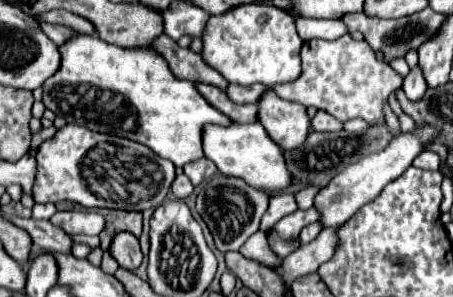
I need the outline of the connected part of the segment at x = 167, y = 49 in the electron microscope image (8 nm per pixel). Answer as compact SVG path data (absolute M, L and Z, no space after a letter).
M160 34L158 38L154 38L152 48L158 54L162 54L162 58L166 58L166 62L176 78L190 80L190 82L204 82L204 84L212 84L212 86L226 90L228 82L224 80L224 76L220 72L216 72L212 66L208 66L200 54L192 52L190 48L180 48L166 34Z

